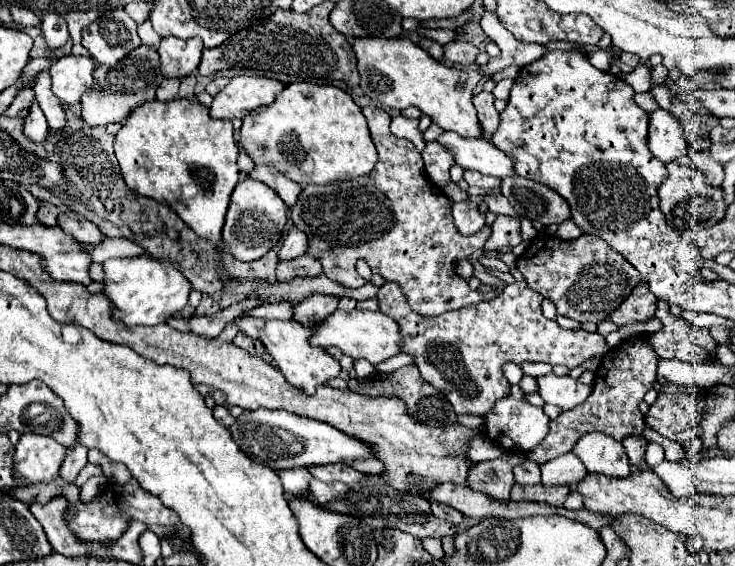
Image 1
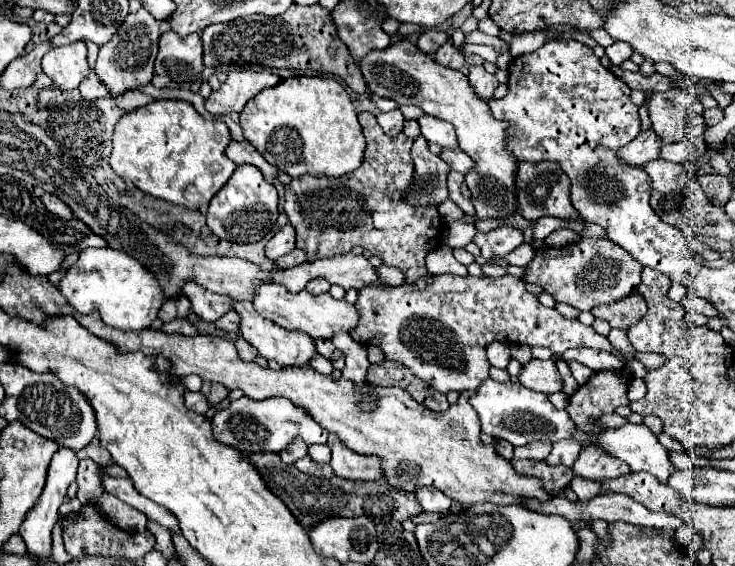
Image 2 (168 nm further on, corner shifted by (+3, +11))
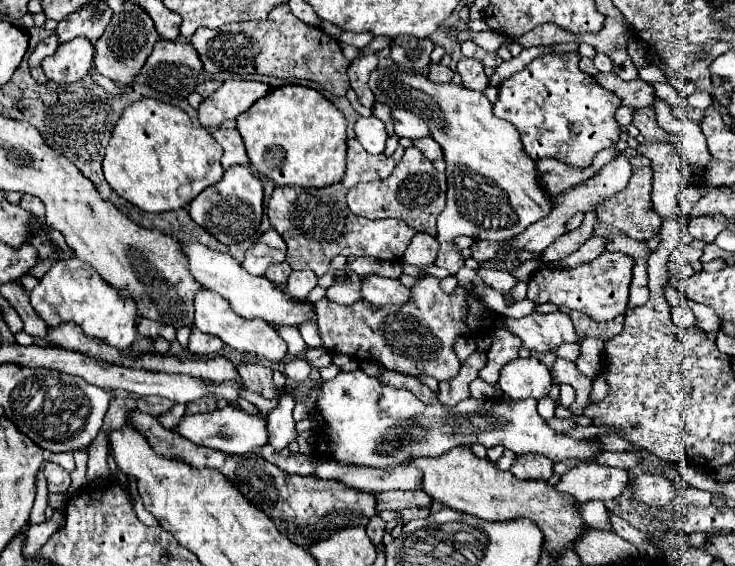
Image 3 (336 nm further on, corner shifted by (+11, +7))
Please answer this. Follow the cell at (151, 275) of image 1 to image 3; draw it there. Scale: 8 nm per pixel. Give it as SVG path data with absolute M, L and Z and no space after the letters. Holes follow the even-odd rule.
M60 260L50 266L40 284L30 294L30 304L48 328L56 328L66 322L74 322L90 338L98 338L112 348L128 350L138 336L136 332L136 304L128 298L120 298L118 292L106 284L98 272L78 260Z

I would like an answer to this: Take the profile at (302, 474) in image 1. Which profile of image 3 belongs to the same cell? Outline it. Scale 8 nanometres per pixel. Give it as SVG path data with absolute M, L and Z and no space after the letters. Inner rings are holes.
M286 392L278 400L278 406L268 414L268 442L276 450L286 448L288 442L296 438L296 430L294 430L296 422L292 418L294 404L296 404L294 396L290 392Z

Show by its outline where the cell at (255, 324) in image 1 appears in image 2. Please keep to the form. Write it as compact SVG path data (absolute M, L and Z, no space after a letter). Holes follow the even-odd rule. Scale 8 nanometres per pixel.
M226 312L218 322L216 322L222 330L226 330L226 332L232 332L232 334L236 334L238 330L240 330L240 316L236 316L236 312Z

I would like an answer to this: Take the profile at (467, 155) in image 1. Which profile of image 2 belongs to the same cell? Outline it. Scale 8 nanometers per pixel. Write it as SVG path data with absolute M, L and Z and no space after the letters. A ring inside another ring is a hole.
M422 116L422 118L418 118L418 122L420 122L422 136L428 142L438 144L440 148L458 148L456 130L452 128L452 124L442 122L438 118L432 118L432 116Z

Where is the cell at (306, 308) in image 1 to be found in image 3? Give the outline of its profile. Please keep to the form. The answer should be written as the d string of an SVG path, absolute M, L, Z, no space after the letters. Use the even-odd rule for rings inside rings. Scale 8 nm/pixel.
M296 270L290 274L286 288L294 300L300 300L300 298L306 298L316 284L318 284L318 278L312 270Z

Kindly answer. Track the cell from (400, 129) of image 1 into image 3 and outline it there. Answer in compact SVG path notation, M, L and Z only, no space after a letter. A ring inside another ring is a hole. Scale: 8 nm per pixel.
M360 116L354 124L354 132L356 132L356 138L360 140L360 144L364 146L366 152L370 152L370 154L382 154L384 152L386 130L378 118Z

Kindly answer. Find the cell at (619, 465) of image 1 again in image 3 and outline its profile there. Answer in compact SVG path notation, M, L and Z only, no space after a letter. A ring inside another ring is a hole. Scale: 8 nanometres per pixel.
M580 464L562 474L556 490L572 494L580 502L614 500L628 486L628 472L598 464Z

